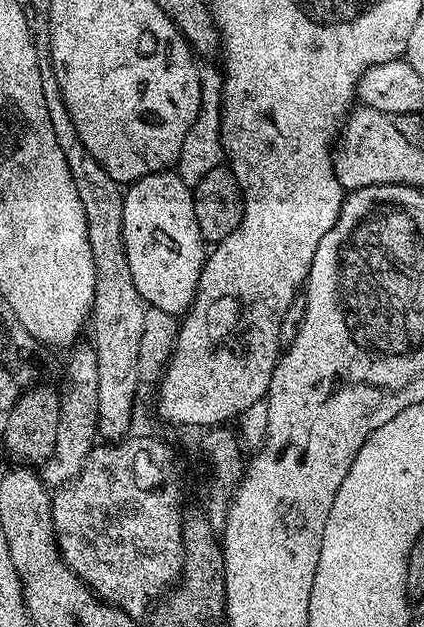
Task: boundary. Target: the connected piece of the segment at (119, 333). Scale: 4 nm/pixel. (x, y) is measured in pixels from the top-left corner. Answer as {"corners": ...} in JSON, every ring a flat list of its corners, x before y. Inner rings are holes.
{"corners":[[41,23,41,26,36,26,35,40,39,71,43,79,43,99,47,99,47,115,51,119,51,127,55,127,55,141,59,143,59,151,63,151,63,159,67,159,75,191,79,191,79,199,87,215,87,239,91,243,91,255,95,259,97,278,91,314,91,329,93,325,91,344,99,359,97,432,105,439,121,439,130,432,129,424,133,421,133,396,137,393,137,385,139,386,137,375,139,338,143,336,143,315,147,308,139,291,135,291,135,283,127,267,127,255,121,238,123,189,115,179,111,179,111,175,107,175,107,171,103,171,103,167,93,158,91,151,83,147,83,139,79,139,79,131,75,131,75,123,71,123,71,115,63,103,59,83,53,74,53,65,49,62,48,24]]}

